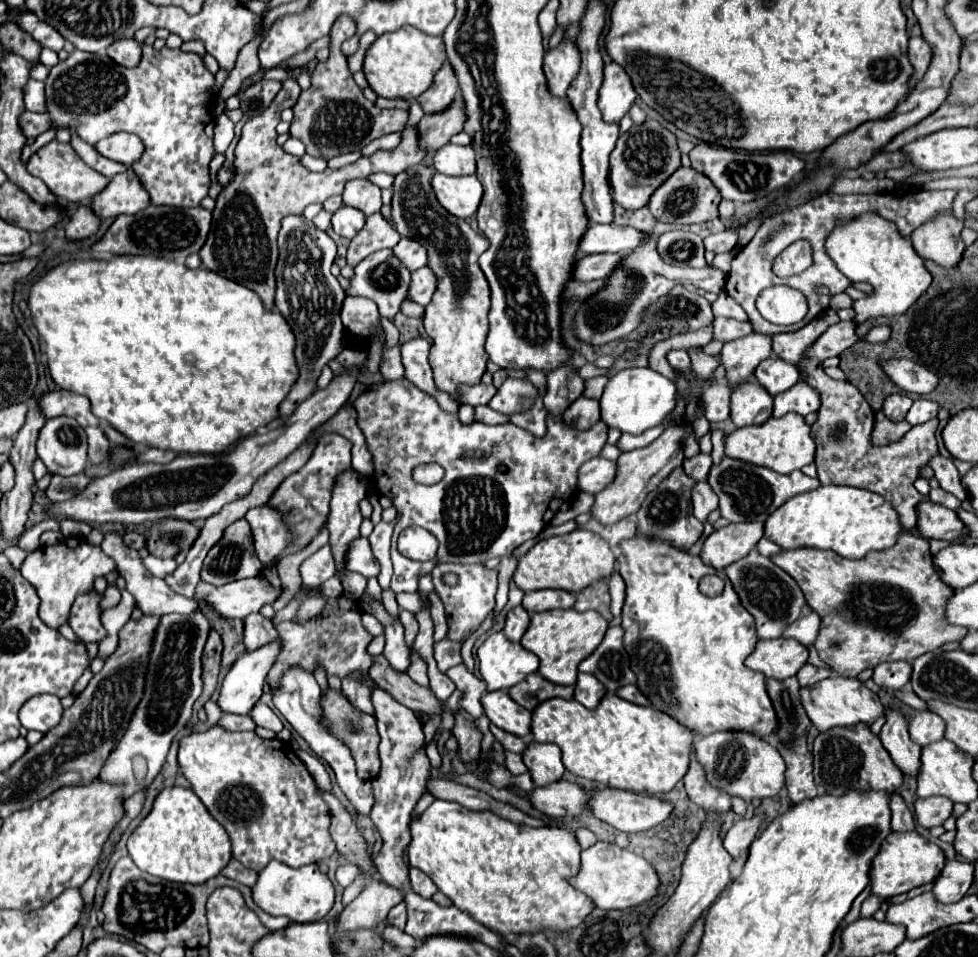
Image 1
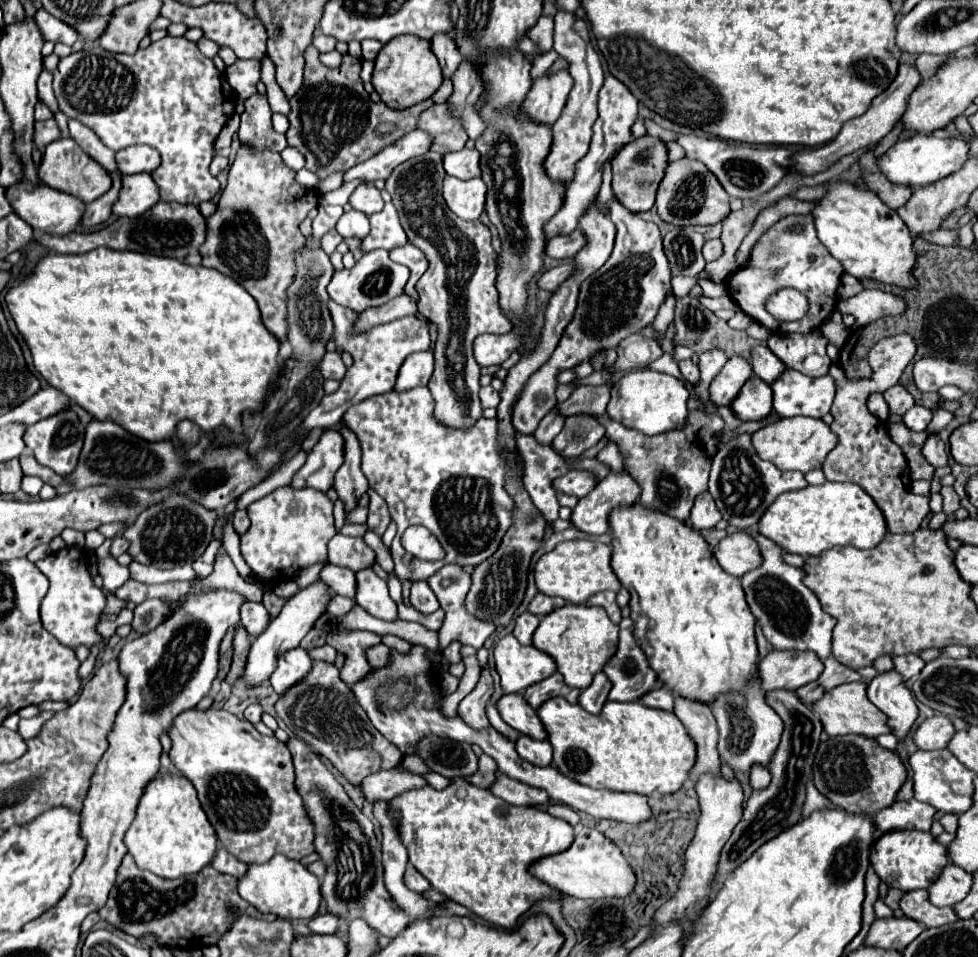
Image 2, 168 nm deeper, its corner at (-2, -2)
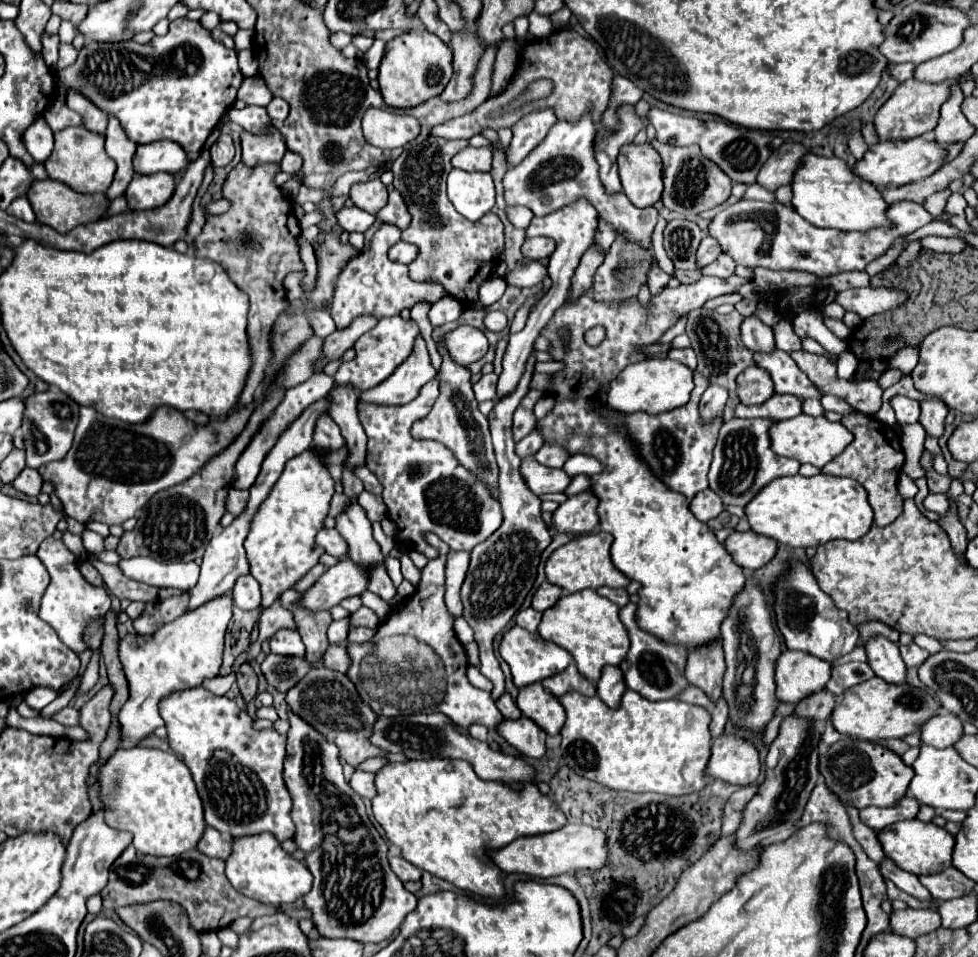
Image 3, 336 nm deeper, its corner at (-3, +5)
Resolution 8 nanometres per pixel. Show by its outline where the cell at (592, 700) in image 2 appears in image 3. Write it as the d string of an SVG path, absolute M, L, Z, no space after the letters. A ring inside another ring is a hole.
M607 665L603 667L603 675L597 681L597 695L611 707L617 709L621 705L621 697L627 691L623 671L619 667Z

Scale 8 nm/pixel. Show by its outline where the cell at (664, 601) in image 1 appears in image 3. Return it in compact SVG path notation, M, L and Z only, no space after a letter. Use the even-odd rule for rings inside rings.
M731 275L729 279L715 279L715 277L701 277L695 283L689 285L679 285L677 289L663 289L659 295L651 297L649 307L643 307L637 297L625 299L623 303L615 301L595 301L589 295L577 297L573 301L565 301L551 321L543 327L541 335L551 341L549 355L553 359L559 359L563 363L563 369L553 375L553 381L549 385L547 395L553 395L555 407L551 413L547 413L543 419L537 421L537 431L543 435L547 443L557 443L561 445L569 455L583 453L591 455L601 461L603 471L597 475L591 475L591 491L599 499L597 505L597 515L599 515L599 527L601 531L607 531L613 535L613 545L611 545L611 557L615 567L625 573L629 579L635 579L641 583L639 589L639 609L637 609L637 623L643 631L653 633L655 637L669 641L669 643L681 643L687 645L687 649L693 649L699 643L711 643L713 639L719 637L719 621L727 615L727 609L731 607L731 597L743 587L743 569L731 559L727 549L715 539L715 533L701 523L687 505L687 497L669 489L655 477L651 467L643 461L639 455L639 449L635 447L633 439L627 435L625 425L613 425L607 417L599 413L601 397L609 391L609 383L629 365L635 363L637 359L645 359L647 355L641 353L641 349L657 343L663 333L673 327L679 317L689 313L691 309L703 307L705 301L733 293L739 285L743 285L747 279L741 279L737 275ZM603 325L607 329L607 337L599 347L589 347L585 343L585 327L595 327ZM567 327L571 333L569 347L567 351L563 349L559 329Z

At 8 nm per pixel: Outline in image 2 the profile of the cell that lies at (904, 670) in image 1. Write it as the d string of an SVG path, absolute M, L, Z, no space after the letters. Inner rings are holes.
M914 654L896 656L892 662L894 662L894 670L896 670L904 680L910 680L910 678L918 676L918 672L920 672L922 666L924 666L924 660L922 660L920 656L914 656Z

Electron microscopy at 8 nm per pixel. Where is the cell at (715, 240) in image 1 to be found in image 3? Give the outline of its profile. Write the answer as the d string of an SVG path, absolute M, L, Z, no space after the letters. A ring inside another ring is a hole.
M707 235L707 237L701 241L699 249L697 249L697 267L703 269L705 265L713 263L713 261L719 257L719 253L721 253L719 245L715 245L715 239Z

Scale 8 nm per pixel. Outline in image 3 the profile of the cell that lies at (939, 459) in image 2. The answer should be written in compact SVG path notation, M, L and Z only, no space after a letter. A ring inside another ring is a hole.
M921 401L921 415L919 415L919 423L925 427L925 431L933 437L941 437L943 435L943 421L947 415L947 405L943 405L941 401Z

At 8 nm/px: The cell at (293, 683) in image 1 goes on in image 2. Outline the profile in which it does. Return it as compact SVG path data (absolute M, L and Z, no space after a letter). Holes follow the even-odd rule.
M294 648L278 660L278 668L270 676L270 684L274 686L278 696L284 696L292 686L302 682L310 670L312 670L312 662L310 662L306 650Z

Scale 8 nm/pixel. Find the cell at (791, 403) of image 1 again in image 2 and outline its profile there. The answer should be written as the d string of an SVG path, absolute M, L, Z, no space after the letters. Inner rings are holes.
M786 370L774 390L774 412L778 416L812 416L822 418L830 412L834 400L834 378L812 378L802 372Z

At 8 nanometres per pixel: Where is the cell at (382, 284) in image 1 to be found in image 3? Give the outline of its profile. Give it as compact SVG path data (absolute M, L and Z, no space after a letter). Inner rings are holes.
M381 225L374 234L369 249L347 263L347 269L343 269L343 277L339 277L339 285L335 285L335 301L331 303L329 311L337 329L347 329L351 321L361 315L373 315L375 319L383 319L399 315L403 309L413 309L421 301L433 305L447 295L443 285L439 285L437 281L417 283L409 277L407 265L389 261L387 249L400 239L401 231L395 225Z

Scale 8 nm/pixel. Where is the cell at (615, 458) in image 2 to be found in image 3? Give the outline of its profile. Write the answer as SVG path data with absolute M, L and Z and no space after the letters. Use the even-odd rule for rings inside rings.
M577 453L575 457L569 457L561 469L569 477L575 477L575 475L595 475L595 473L599 473L599 469L603 469L603 465L599 465L599 461L595 461L595 457L583 457Z

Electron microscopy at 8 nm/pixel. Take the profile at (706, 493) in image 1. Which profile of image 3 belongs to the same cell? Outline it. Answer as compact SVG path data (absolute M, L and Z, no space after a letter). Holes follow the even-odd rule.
M705 489L701 493L697 493L689 505L689 509L693 511L693 515L707 523L709 519L715 519L721 511L723 511L723 503L721 503L721 497L717 497L715 491L711 489Z

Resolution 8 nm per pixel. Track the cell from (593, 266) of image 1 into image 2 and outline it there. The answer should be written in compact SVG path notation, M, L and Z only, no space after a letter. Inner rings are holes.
M564 262L564 264L560 264L560 266L552 268L552 270L546 270L546 272L540 276L538 284L540 284L540 288L544 288L544 290L556 292L574 272L576 272L576 266L574 266L572 262Z

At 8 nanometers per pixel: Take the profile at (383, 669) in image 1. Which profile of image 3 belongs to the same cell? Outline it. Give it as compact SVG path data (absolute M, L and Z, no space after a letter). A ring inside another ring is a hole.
M353 627L349 631L349 641L351 643L363 643L363 641L369 641L371 637L375 635L375 629L367 629L367 627Z

